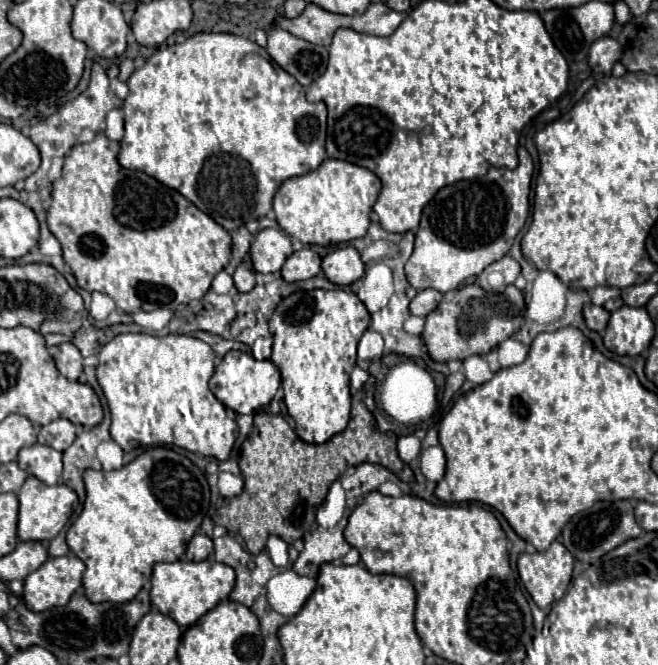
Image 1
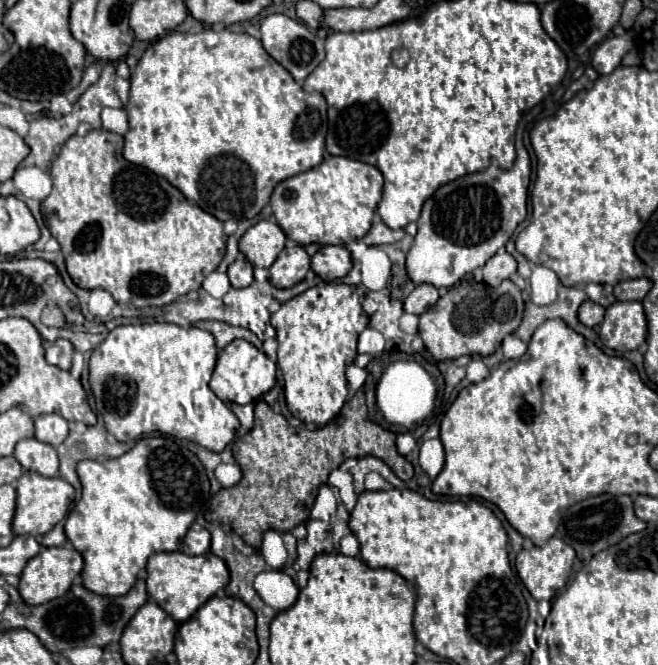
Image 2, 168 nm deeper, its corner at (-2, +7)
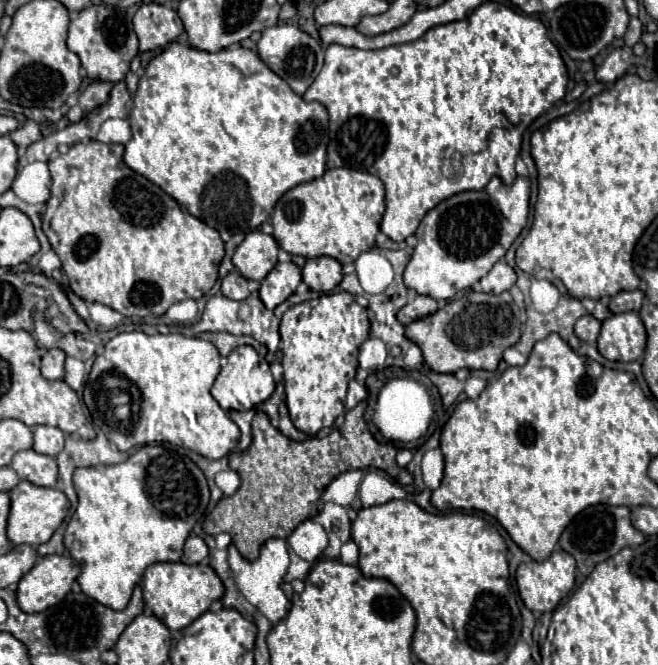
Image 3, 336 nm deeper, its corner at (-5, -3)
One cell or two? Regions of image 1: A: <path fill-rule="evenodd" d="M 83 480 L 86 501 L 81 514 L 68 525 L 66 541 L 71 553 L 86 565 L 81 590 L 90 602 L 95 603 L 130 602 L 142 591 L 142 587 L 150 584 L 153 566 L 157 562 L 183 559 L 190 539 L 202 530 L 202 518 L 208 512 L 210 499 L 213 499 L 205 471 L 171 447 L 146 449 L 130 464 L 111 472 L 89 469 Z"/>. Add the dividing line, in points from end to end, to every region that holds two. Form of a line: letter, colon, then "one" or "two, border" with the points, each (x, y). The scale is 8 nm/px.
A: one

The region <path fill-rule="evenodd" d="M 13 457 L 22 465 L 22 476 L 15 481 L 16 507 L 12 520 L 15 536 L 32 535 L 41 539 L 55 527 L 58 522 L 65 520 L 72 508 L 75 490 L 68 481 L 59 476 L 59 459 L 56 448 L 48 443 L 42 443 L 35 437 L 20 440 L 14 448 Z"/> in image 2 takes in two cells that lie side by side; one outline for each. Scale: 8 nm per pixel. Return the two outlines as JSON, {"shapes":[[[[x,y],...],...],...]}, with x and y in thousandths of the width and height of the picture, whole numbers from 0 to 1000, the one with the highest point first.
{"shapes":[[[[53,657],[30,662],[21,674],[20,687],[33,699],[35,707],[55,708],[67,717],[90,716],[85,674],[55,662]]],[[[35,707],[30,720],[23,723],[23,734],[26,747],[18,782],[18,795],[23,806],[49,805],[52,809],[62,811],[88,785],[99,782],[109,764],[114,737],[109,729],[103,728],[103,723],[97,723],[91,716],[67,717],[55,708]]]]}

